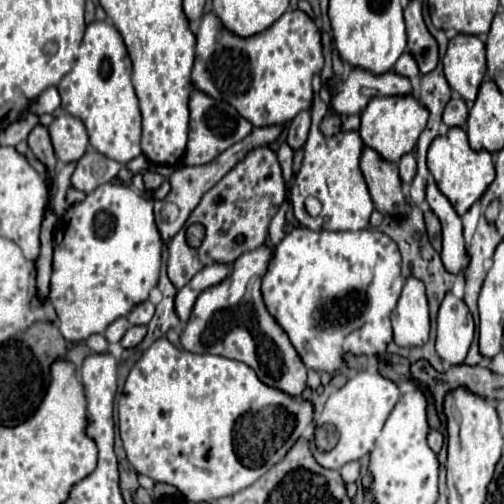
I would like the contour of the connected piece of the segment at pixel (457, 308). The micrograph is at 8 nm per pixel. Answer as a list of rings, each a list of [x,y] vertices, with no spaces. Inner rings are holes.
[[[448,292],[438,312],[436,352],[444,362],[460,366],[468,354],[472,340],[474,340],[472,314],[464,304],[464,300],[454,298],[454,294]]]

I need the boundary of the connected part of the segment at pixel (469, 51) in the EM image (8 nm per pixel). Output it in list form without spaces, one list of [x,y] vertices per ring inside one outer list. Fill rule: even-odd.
[[[458,34],[450,40],[442,64],[450,88],[472,104],[486,74],[484,44],[476,36]]]

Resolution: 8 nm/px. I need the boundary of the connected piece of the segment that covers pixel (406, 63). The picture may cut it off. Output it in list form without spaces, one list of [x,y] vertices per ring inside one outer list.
[[[404,52],[394,66],[394,72],[400,76],[406,76],[406,78],[414,78],[414,76],[418,76],[418,66],[414,64],[414,58],[408,52]]]

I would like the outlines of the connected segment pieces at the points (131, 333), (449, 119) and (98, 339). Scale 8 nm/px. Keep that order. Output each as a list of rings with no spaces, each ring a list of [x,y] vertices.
[[[138,326],[138,328],[128,328],[128,332],[124,334],[124,338],[120,340],[120,344],[122,344],[122,348],[134,348],[134,346],[138,346],[140,342],[142,342],[142,338],[146,336],[146,328],[142,328],[142,326]]]
[[[454,96],[446,104],[446,108],[444,108],[444,124],[448,128],[452,128],[452,126],[464,128],[466,126],[466,118],[468,118],[468,106],[466,106],[466,102],[460,96]]]
[[[94,334],[86,340],[86,346],[94,352],[94,354],[106,354],[108,352],[108,342],[104,338],[104,334]]]

